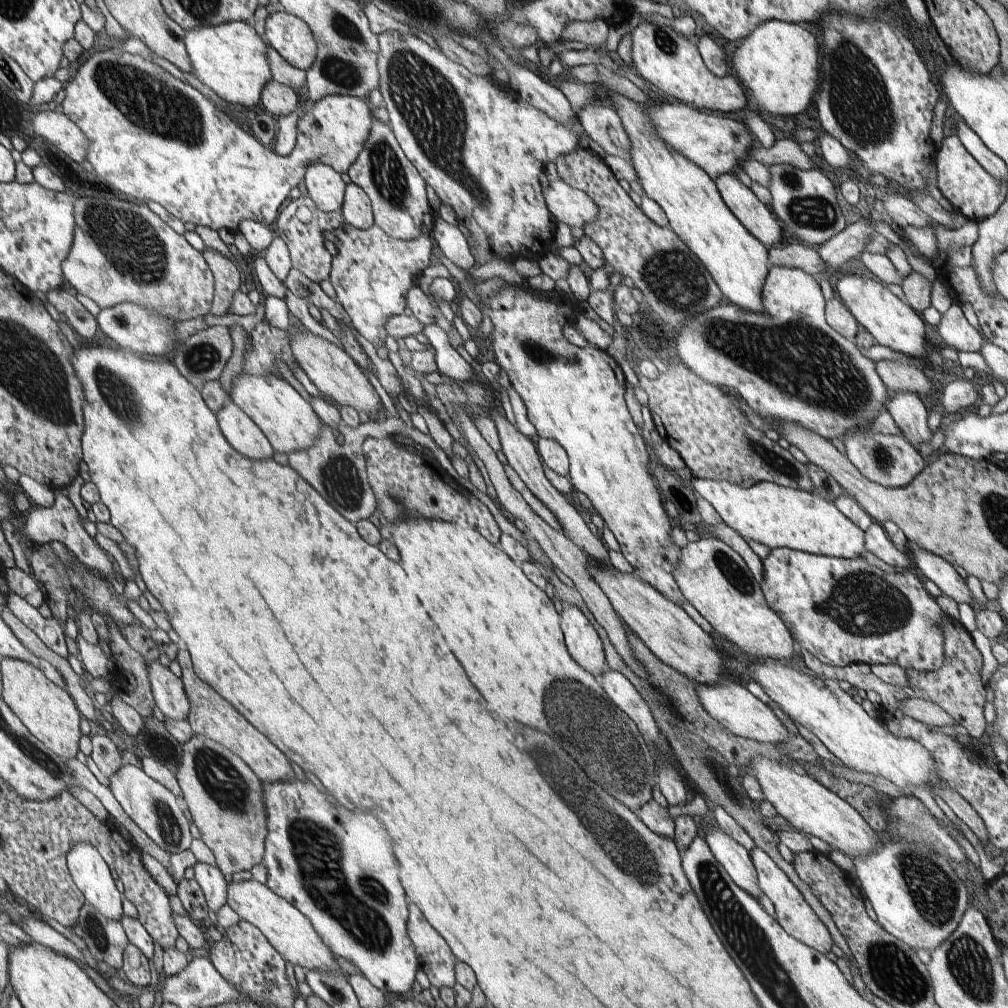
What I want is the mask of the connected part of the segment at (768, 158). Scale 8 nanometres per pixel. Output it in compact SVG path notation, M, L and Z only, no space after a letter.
M795 138L776 140L769 148L760 146L752 150L751 158L765 164L767 167L774 165L792 165L800 170L807 171L814 168L812 157L808 156L800 147Z

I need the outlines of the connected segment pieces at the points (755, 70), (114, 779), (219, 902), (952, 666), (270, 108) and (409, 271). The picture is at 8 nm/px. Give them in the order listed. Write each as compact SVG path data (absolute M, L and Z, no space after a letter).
M778 19L762 23L757 30L748 35L734 53L734 70L738 73L738 80L745 88L748 107L755 108L767 114L800 114L804 112L812 98L819 82L819 54L820 45L812 32L802 28L799 23L779 21Z
M127 764L109 778L109 788L126 814L150 837L162 850L170 854L181 853L190 848L192 836L188 828L188 818L184 816L176 795L165 786L150 778L141 768Z
M197 862L193 866L196 882L201 886L208 906L215 913L227 902L227 884L224 873L213 865Z
M945 616L943 621L944 664L935 671L918 672L906 669L909 686L918 694L940 705L948 715L961 724L969 734L980 738L986 730L983 708L986 704L986 685L982 682L982 655L976 648L971 634L961 622Z
M272 80L263 91L259 108L275 118L292 114L298 110L298 95L291 86Z
M346 220L332 233L338 242L329 281L336 291L337 301L346 309L356 330L372 342L378 352L386 355L388 349L384 344L389 345L390 341L385 324L391 316L404 314L408 290L414 286L416 276L431 265L434 238L431 234L411 241L396 240L375 224L362 230Z

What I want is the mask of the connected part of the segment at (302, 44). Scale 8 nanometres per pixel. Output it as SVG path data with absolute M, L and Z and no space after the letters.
M286 11L276 12L265 24L264 40L292 66L307 71L317 60L317 42L309 24Z

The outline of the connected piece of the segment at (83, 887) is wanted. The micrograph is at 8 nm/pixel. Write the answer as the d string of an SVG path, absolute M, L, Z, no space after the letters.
M83 842L73 844L68 854L68 867L86 902L92 903L105 917L120 921L122 894L96 847Z

